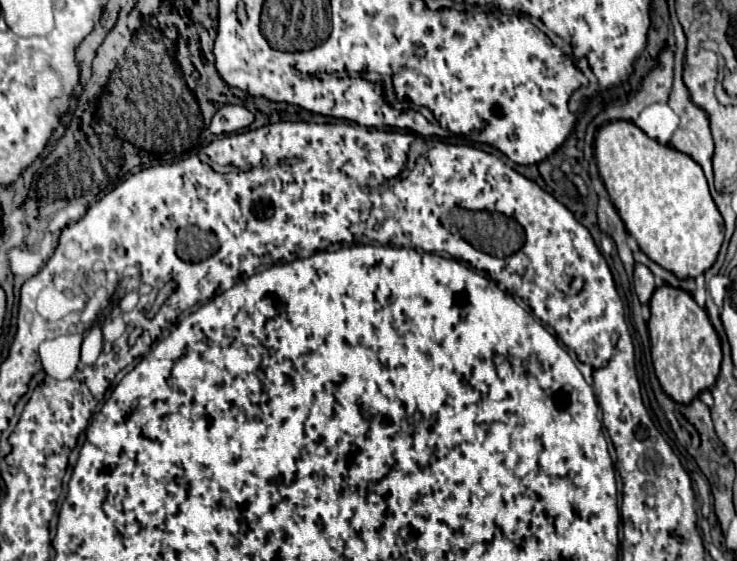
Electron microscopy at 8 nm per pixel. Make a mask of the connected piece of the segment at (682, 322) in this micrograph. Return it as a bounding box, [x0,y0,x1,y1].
[647,285,721,403]

